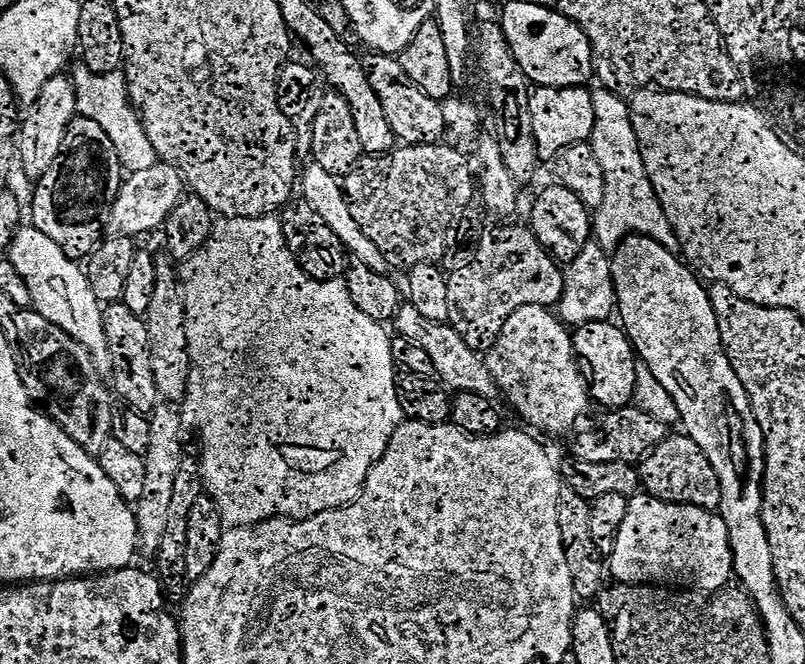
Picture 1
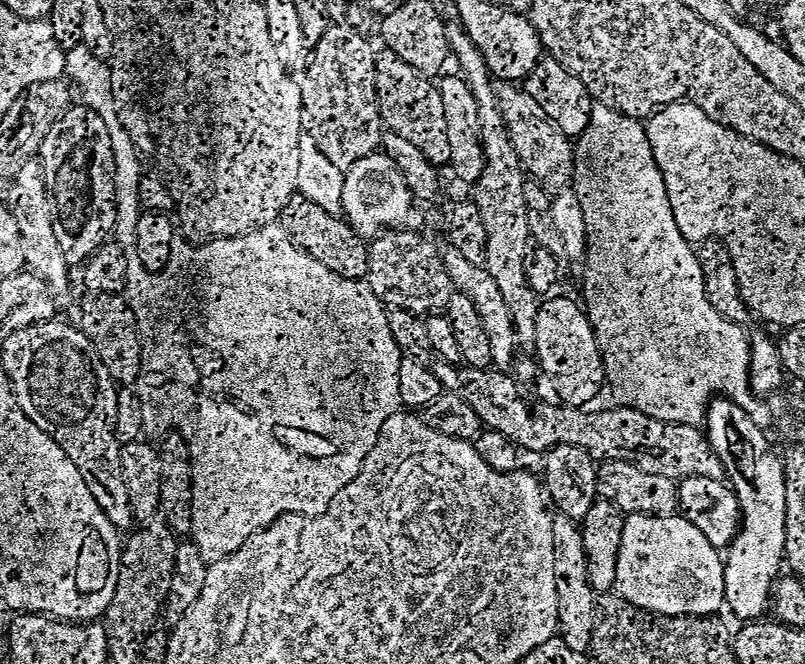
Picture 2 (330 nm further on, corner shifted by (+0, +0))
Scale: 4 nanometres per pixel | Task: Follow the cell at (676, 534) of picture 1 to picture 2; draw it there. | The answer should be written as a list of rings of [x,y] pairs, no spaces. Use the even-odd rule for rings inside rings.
[[[683,515],[628,516],[622,530],[616,588],[622,598],[642,610],[663,616],[714,616],[726,604],[724,566],[721,549],[710,546]]]

